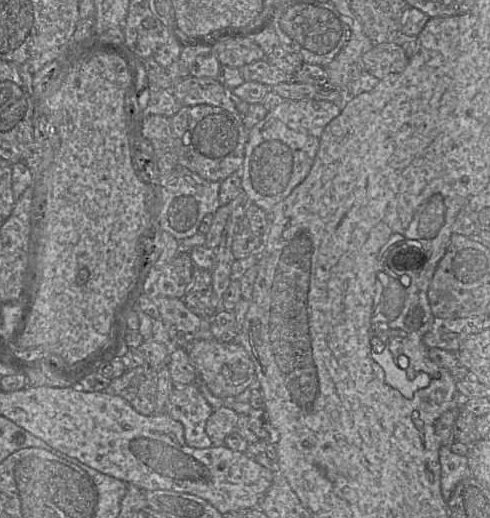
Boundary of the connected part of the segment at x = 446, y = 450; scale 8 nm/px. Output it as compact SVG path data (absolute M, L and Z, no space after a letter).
M447 444L439 448L440 487L443 498L448 501L455 486L463 479L471 477L467 457L453 453Z

